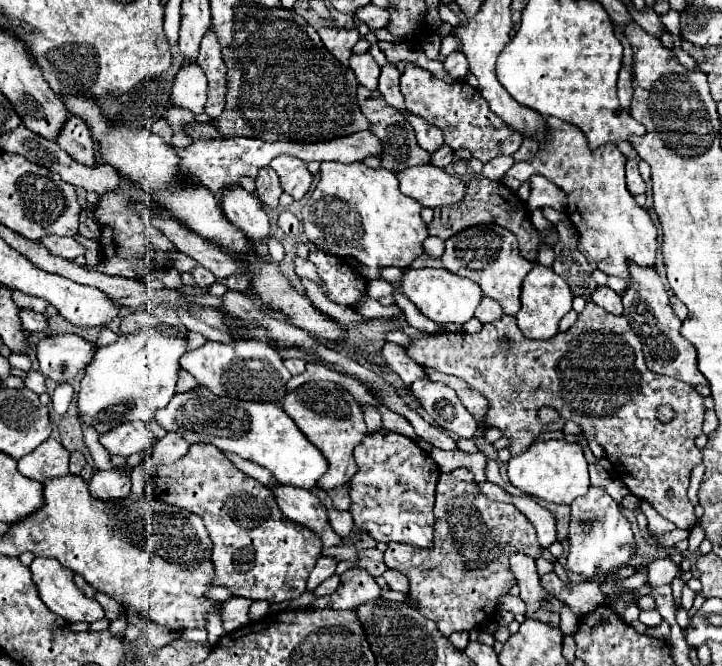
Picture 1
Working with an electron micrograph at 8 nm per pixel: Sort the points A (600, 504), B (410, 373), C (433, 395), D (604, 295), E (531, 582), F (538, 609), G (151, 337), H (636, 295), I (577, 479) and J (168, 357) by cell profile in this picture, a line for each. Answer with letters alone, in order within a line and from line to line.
A
B
C
D
E F
G J
H
I

